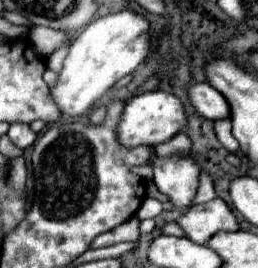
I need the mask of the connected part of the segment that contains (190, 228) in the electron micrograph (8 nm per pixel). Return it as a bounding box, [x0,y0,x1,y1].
[177,198,239,244]

